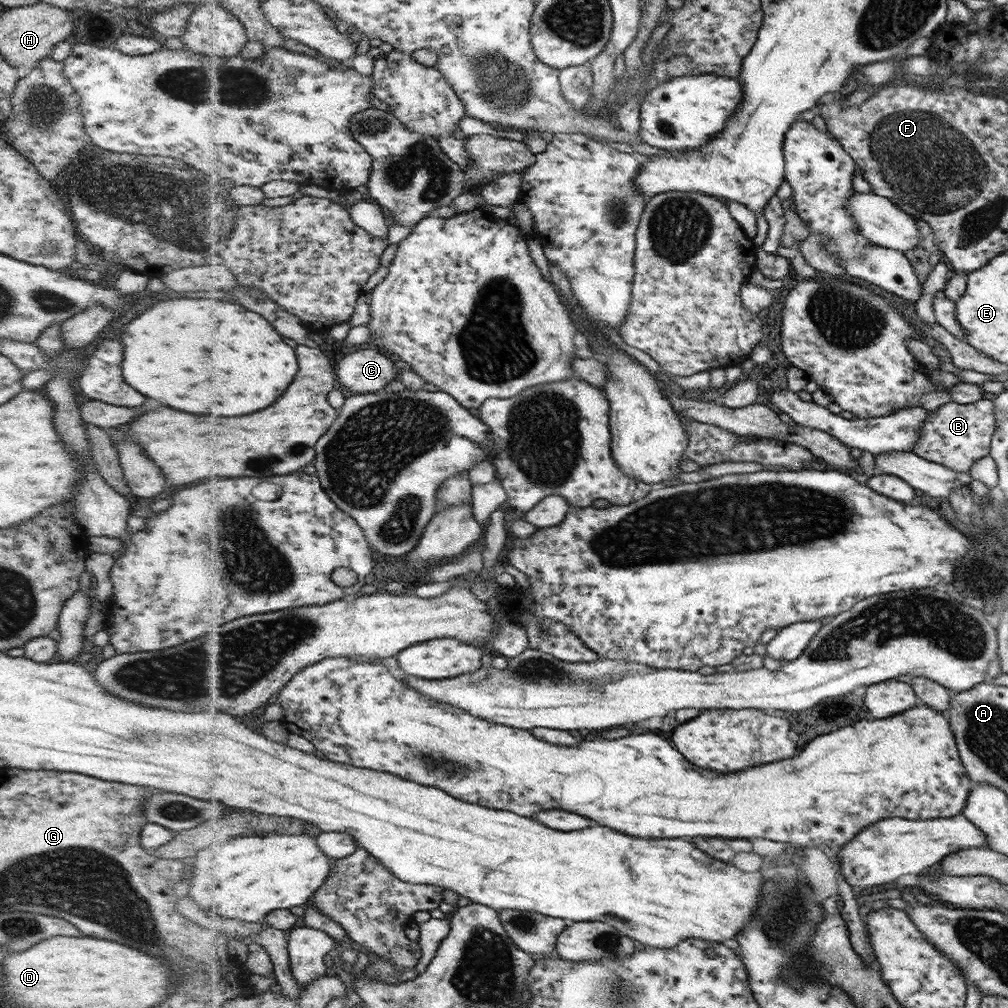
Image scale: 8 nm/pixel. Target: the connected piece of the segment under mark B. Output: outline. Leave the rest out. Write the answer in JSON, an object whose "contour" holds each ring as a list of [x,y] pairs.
{"contour":[[[990,396],[972,404],[958,404],[950,401],[936,410],[927,411],[926,420],[913,446],[913,452],[930,462],[943,464],[957,473],[968,473],[976,459],[989,455],[996,421]]]}

